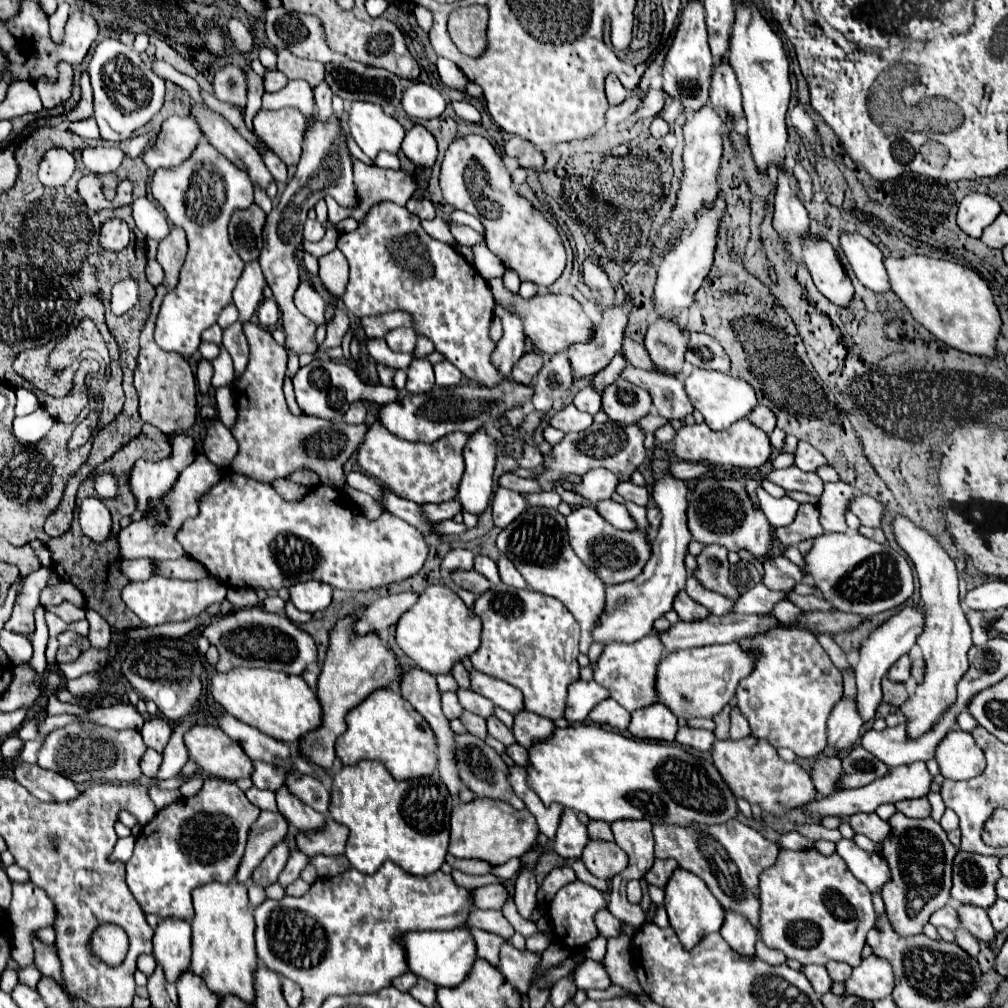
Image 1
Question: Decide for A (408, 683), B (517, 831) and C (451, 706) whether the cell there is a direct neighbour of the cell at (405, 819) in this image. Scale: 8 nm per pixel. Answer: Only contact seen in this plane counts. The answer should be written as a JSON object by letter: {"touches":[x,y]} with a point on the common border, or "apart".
{"A":{"touches":[444,784]},"B":{"touches":[448,826]},"C":"apart"}

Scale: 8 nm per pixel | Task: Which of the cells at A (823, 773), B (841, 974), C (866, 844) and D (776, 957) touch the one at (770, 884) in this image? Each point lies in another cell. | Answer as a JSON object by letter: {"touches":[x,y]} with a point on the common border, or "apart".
{"A":"apart","B":{"touches":[839,961]},"C":"apart","D":{"touches":[773,948]}}

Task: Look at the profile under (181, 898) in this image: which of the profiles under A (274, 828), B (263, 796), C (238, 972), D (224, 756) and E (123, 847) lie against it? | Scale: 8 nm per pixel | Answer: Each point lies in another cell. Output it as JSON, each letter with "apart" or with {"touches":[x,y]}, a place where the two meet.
{"A":{"touches":[244,845]},"B":{"touches":[251,802]},"C":{"touches":[203,886]},"D":{"touches":[222,778]},"E":{"touches":[133,850]}}

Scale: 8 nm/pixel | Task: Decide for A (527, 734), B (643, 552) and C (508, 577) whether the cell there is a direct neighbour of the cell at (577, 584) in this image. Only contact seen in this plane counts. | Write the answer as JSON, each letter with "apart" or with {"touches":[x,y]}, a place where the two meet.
{"A":"apart","B":{"touches":[579,556]},"C":{"touches":[516,568]}}

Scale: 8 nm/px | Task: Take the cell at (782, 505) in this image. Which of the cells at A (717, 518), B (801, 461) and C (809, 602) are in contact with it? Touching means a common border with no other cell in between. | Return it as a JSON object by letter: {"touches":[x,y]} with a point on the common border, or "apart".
{"A":{"touches":[766,518]},"B":"apart","C":"apart"}

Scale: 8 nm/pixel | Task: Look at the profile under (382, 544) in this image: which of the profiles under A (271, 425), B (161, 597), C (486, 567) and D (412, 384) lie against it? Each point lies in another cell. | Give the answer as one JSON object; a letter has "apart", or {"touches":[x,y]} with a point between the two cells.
{"A":{"touches":[249,476]},"B":{"touches":[219,579]},"C":"apart","D":"apart"}

